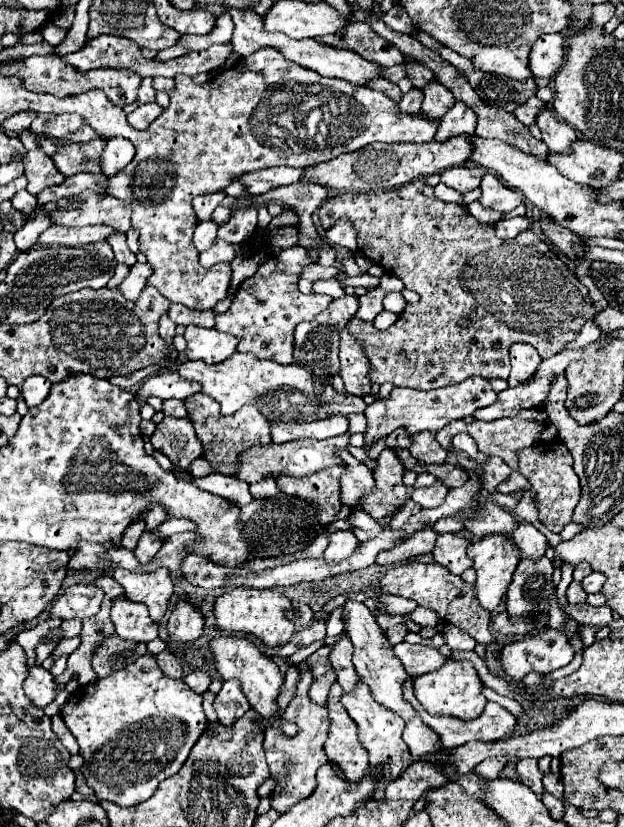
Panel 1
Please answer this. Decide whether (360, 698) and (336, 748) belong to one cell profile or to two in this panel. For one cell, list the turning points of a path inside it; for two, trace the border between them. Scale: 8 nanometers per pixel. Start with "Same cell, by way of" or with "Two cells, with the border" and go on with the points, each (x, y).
Two cells, with the border (343, 693), (342, 704), (348, 711), (353, 723), (356, 723), (357, 735), (360, 742), (364, 745), (365, 751), (368, 751), (370, 773)

